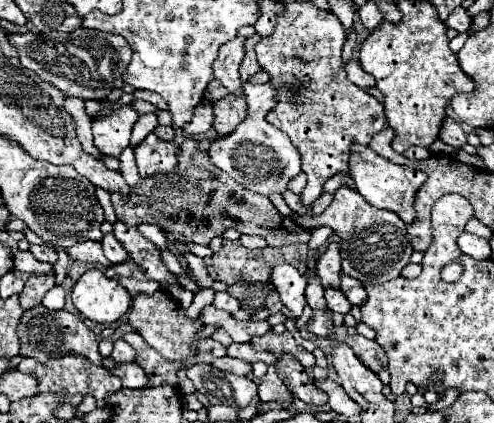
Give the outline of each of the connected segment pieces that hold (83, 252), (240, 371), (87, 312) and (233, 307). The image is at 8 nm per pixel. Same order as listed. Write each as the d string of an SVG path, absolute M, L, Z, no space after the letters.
M81 241L79 245L73 245L69 249L69 257L77 261L87 261L87 263L101 263L101 265L111 265L107 257L103 255L103 249L97 241Z
M217 357L217 359L213 359L211 365L217 367L219 371L233 373L233 375L239 375L239 377L251 373L251 365L247 361L239 361L239 359L231 359L231 357Z
M89 269L73 287L73 305L91 321L113 323L131 307L131 295L99 269Z
M215 293L215 301L213 301L213 307L217 309L223 309L227 313L237 313L241 309L239 301L235 297L231 297L229 293Z

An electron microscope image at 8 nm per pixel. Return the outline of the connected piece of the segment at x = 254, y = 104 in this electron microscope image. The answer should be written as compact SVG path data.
M245 85L245 95L249 105L245 119L235 127L233 133L211 141L209 157L247 191L265 197L271 197L273 193L283 195L289 181L301 171L299 151L284 132L265 120L265 115L275 107L275 91L271 85Z

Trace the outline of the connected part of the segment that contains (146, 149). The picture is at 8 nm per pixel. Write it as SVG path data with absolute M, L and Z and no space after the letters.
M153 133L145 137L141 145L135 147L135 161L141 177L151 177L155 173L169 173L177 169L179 143L157 139Z

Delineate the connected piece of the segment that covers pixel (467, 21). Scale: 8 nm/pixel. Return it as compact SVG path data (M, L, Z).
M457 7L449 13L449 17L445 19L447 27L453 27L457 31L467 31L471 27L471 15L467 13L465 7Z

